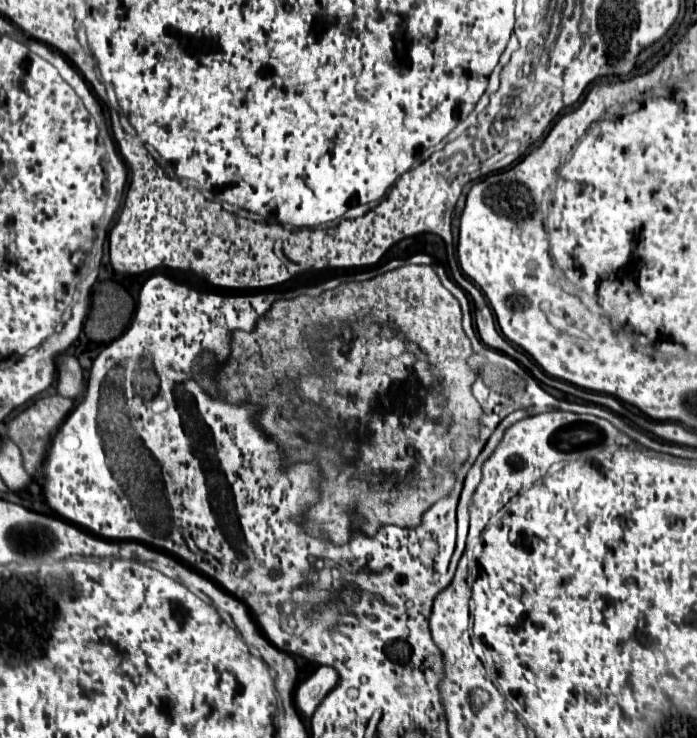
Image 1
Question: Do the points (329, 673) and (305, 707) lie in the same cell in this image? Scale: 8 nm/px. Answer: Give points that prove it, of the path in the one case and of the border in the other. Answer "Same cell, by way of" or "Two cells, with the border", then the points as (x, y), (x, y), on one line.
Same cell, by way of (303, 701)

